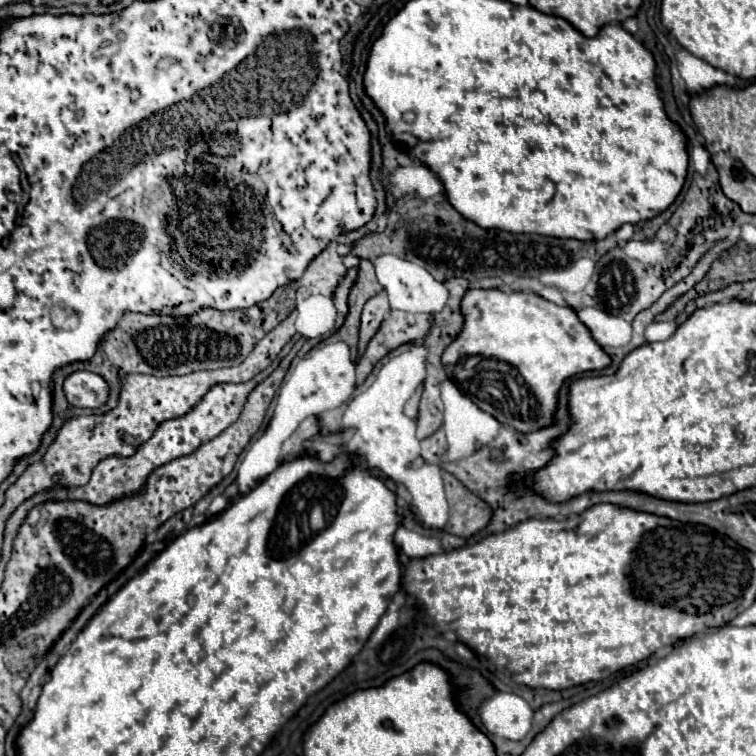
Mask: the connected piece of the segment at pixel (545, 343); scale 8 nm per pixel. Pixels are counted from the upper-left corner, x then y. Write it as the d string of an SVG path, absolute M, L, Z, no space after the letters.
M496 288L468 290L462 296L460 312L464 316L462 330L442 354L446 376L462 394L468 394L476 406L492 414L498 422L510 424L520 432L532 432L552 422L556 410L556 392L564 380L582 372L600 370L610 364L608 354L594 342L588 328L578 320L570 306L558 306L538 294L502 292Z

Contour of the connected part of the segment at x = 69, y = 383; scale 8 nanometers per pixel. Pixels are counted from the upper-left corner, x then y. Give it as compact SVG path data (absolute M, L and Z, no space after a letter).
M80 370L64 380L64 394L72 406L98 408L108 400L108 384L98 374Z

